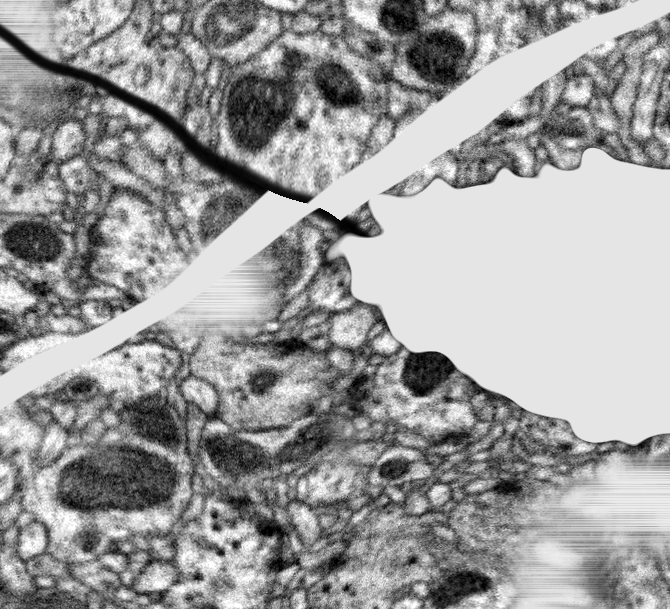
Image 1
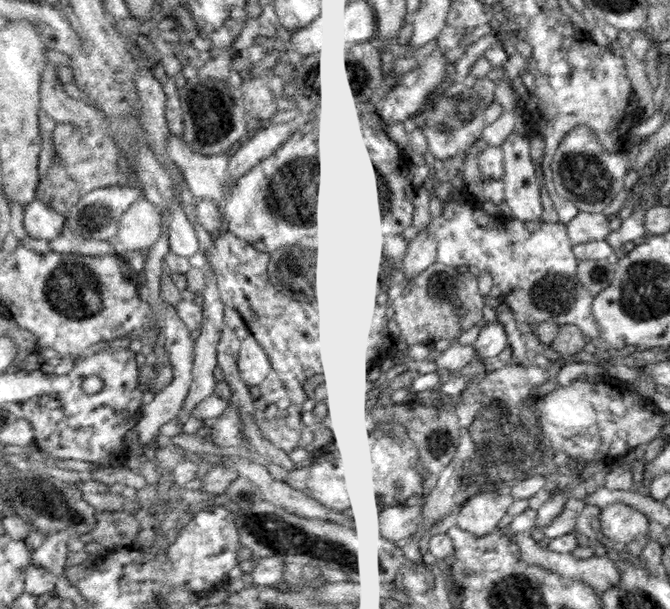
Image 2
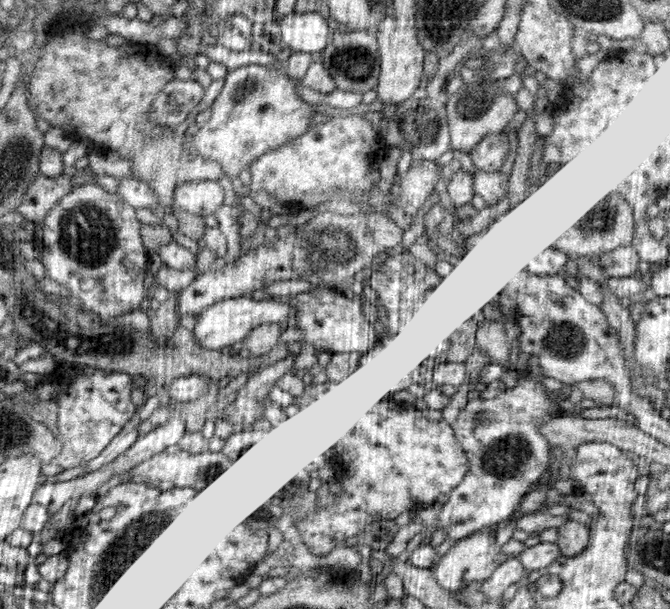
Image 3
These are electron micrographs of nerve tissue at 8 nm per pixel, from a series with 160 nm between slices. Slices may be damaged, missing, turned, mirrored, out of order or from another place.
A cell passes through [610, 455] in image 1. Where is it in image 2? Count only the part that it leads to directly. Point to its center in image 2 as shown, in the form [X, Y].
[622, 523]

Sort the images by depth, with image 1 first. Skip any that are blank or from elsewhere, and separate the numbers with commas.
1, 3, 2

